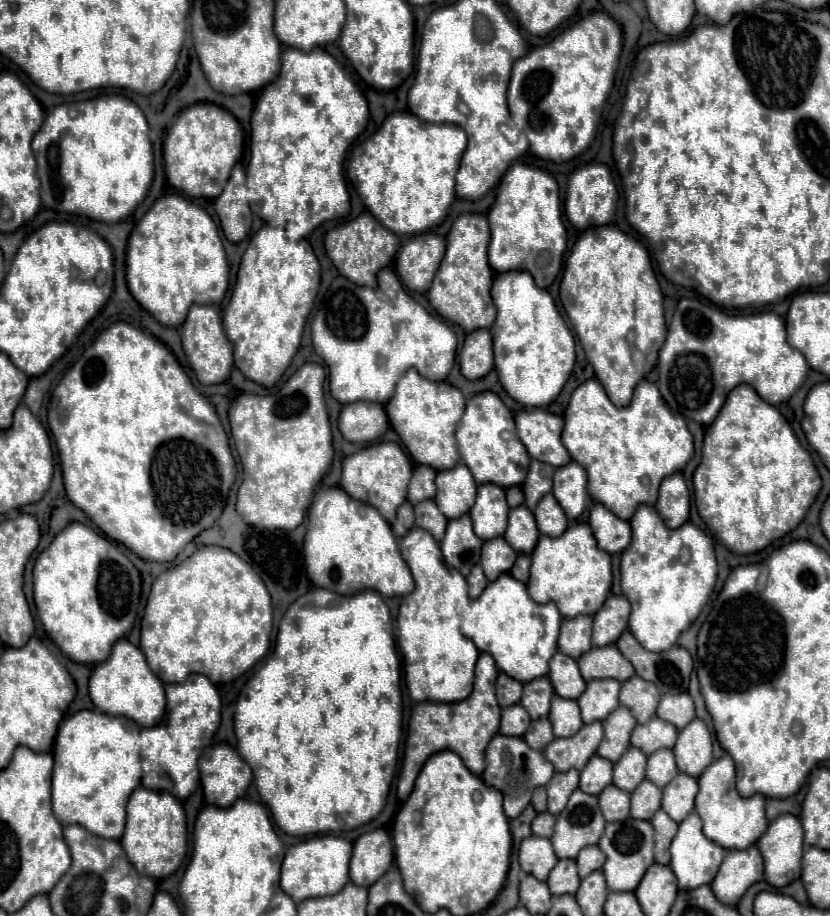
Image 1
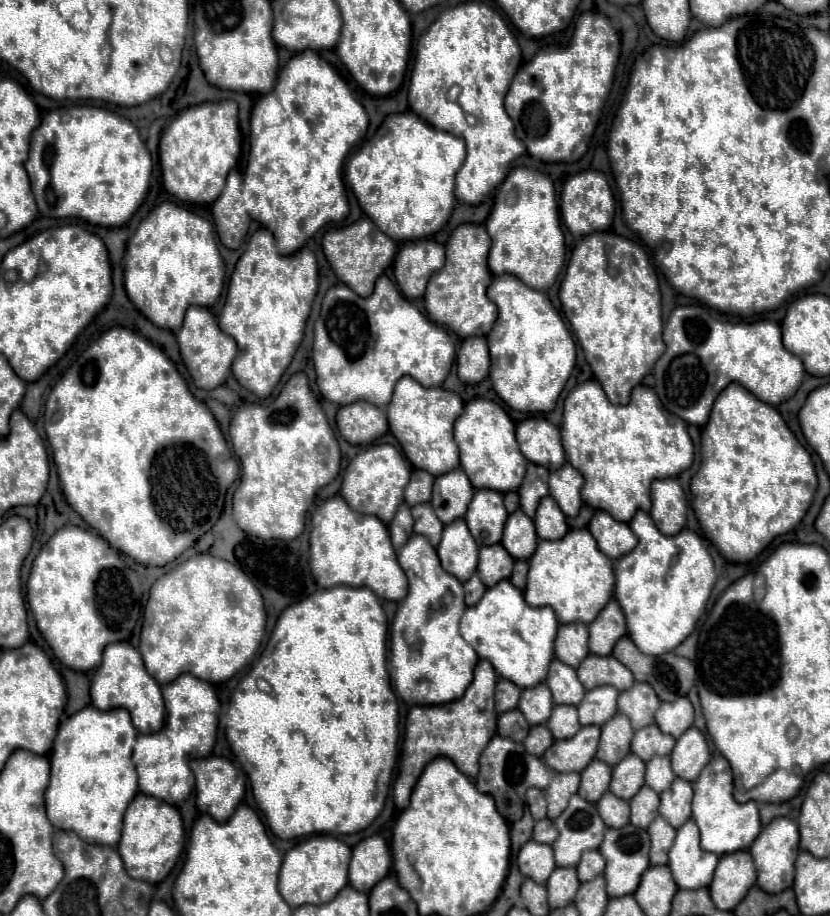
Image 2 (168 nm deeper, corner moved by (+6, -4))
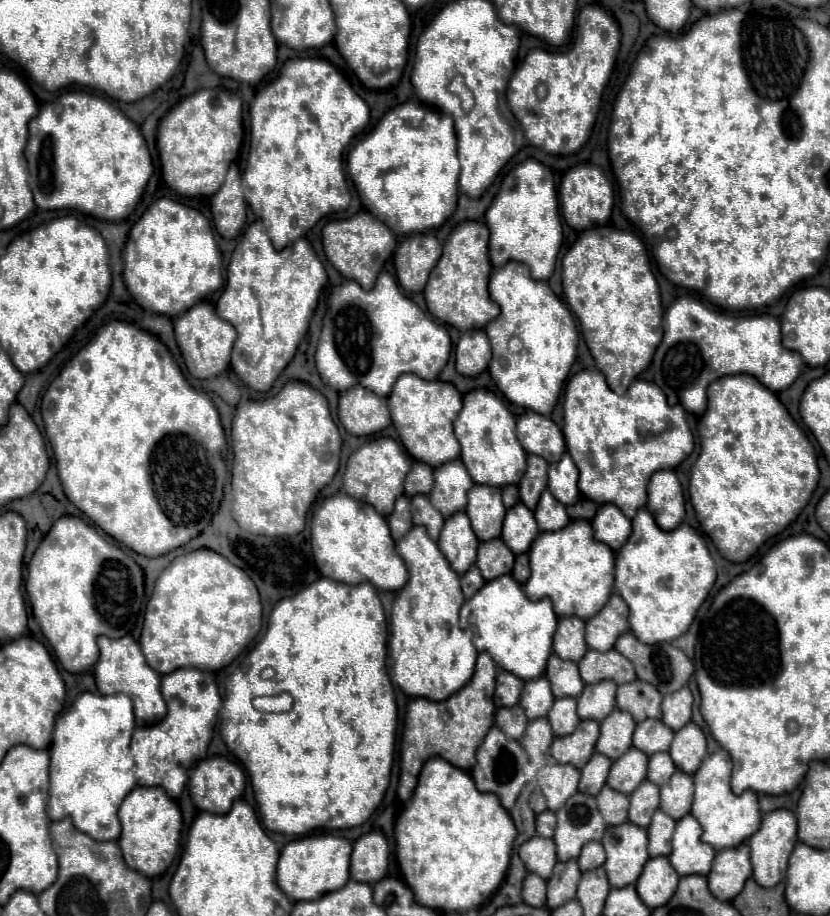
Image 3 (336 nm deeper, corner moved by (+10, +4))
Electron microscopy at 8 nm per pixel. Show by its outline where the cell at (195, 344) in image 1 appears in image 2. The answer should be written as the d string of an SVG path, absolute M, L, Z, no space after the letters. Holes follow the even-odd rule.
M190 307L186 311L186 321L176 337L178 337L178 345L180 345L180 355L198 389L216 389L218 385L222 385L228 379L232 361L238 353L238 345L230 335L220 331L218 321L210 309Z

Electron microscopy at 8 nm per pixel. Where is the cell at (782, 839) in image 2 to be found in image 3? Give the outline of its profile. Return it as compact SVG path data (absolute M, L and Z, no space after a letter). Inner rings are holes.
M776 809L776 811L766 813L762 817L762 825L760 825L758 833L754 833L754 837L748 839L750 861L752 861L752 867L754 867L754 879L756 879L758 885L774 887L786 877L788 857L790 857L790 853L796 845L796 831L798 831L796 815L788 809Z

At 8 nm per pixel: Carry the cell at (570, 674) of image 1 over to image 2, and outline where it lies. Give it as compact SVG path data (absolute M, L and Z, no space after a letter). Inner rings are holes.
M554 659L550 663L550 673L548 673L546 685L550 685L556 705L562 705L562 703L578 705L586 693L582 683L578 681L576 669L572 669L570 665L566 665L558 659Z

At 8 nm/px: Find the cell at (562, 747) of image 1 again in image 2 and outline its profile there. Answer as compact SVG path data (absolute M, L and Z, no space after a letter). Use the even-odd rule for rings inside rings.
M588 725L582 727L574 737L564 741L554 741L552 747L544 753L544 761L550 769L562 771L582 771L594 759L596 747L600 741L600 727Z

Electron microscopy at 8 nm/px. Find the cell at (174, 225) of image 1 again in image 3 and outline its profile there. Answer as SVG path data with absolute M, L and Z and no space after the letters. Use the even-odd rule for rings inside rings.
M160 197L130 229L124 249L124 283L140 307L176 317L222 287L222 255L208 219L178 201Z

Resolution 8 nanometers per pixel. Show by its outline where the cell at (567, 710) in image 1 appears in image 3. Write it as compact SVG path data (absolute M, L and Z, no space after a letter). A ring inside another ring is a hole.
M574 697L556 699L548 713L548 721L550 721L550 727L556 737L572 733L576 729L576 725L580 723L580 719L576 715L576 699Z

